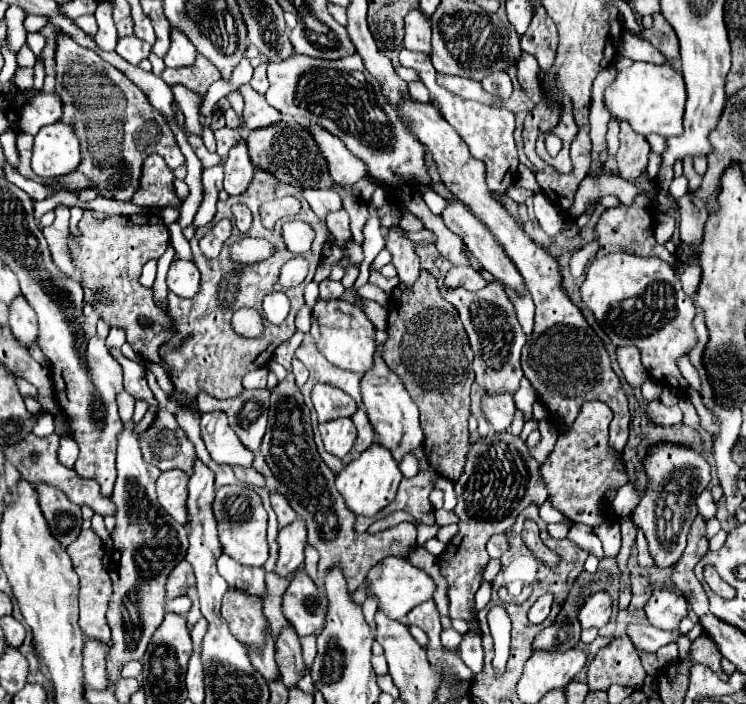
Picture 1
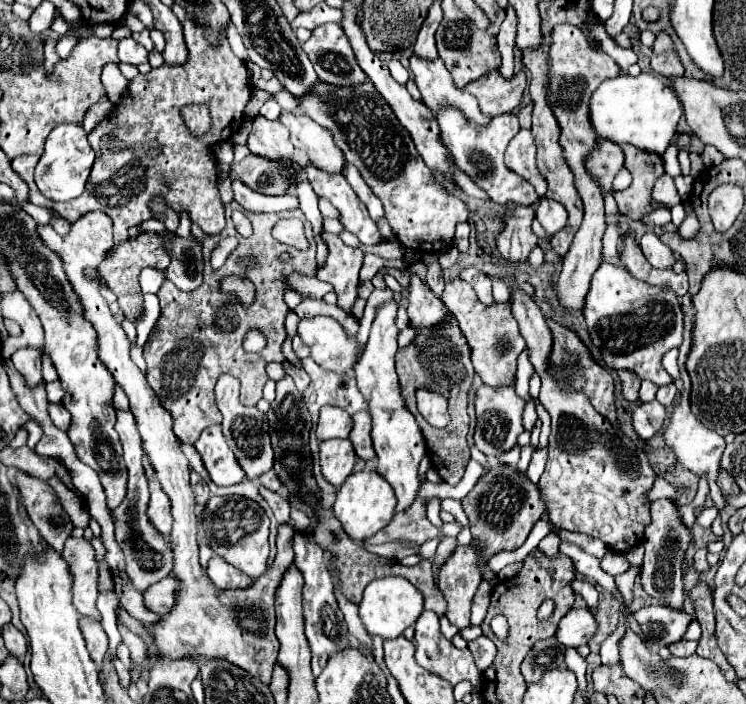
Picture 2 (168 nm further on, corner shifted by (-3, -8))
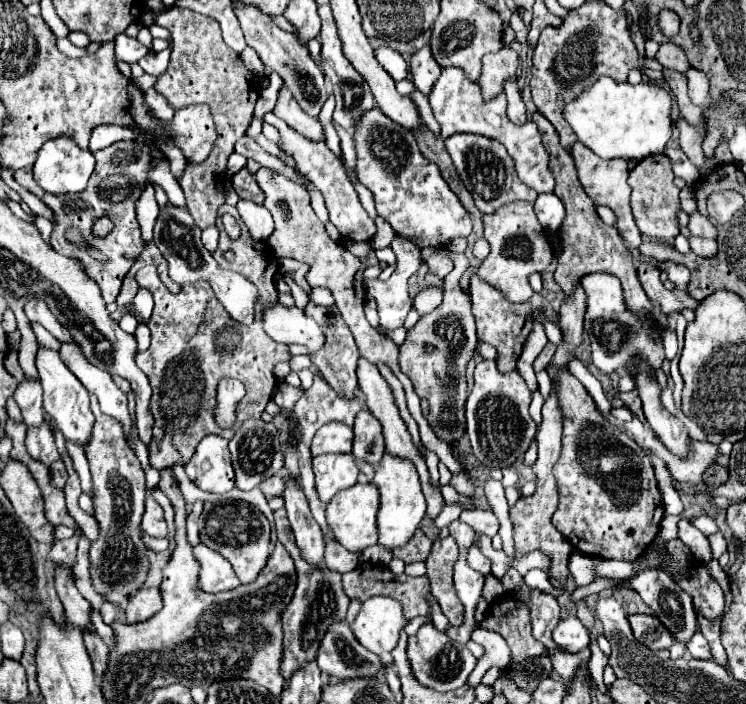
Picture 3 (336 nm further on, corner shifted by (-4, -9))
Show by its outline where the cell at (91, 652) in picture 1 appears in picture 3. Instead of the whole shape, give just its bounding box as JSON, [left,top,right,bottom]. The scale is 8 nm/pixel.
[56,568,92,632]

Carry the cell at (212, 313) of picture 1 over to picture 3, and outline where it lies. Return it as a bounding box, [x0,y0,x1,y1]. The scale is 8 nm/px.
[136,210,290,470]

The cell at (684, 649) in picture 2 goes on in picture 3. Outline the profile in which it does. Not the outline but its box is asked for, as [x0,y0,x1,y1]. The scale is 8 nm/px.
[686,632,710,660]

